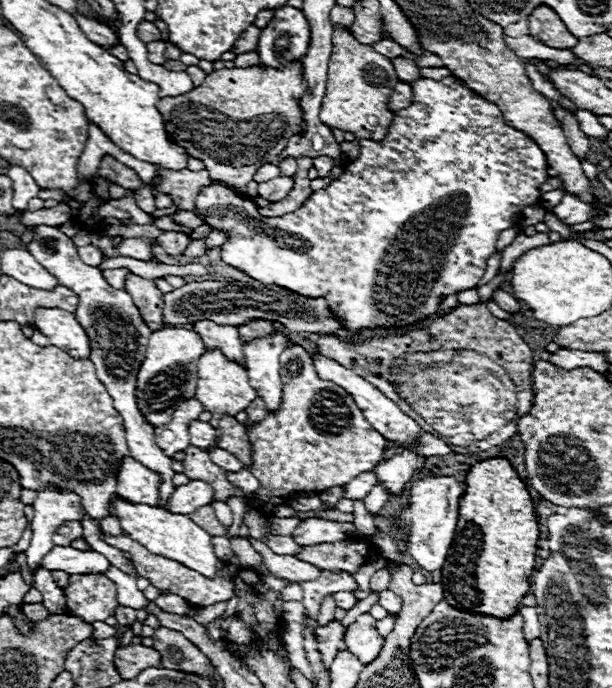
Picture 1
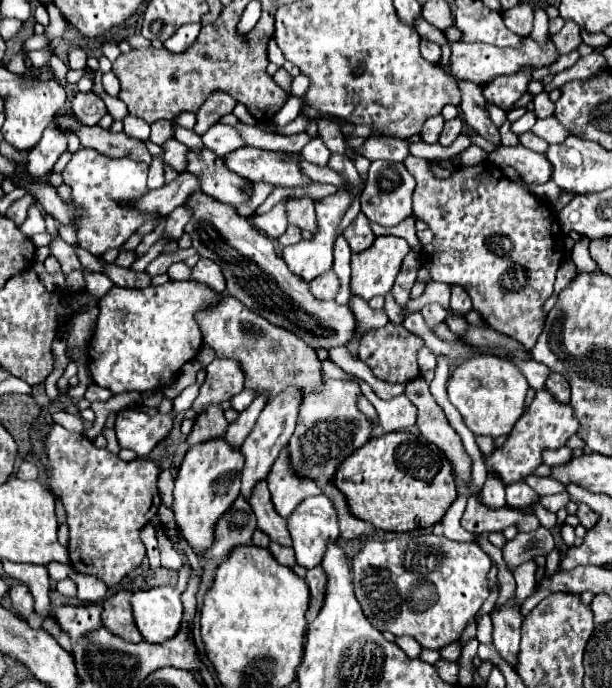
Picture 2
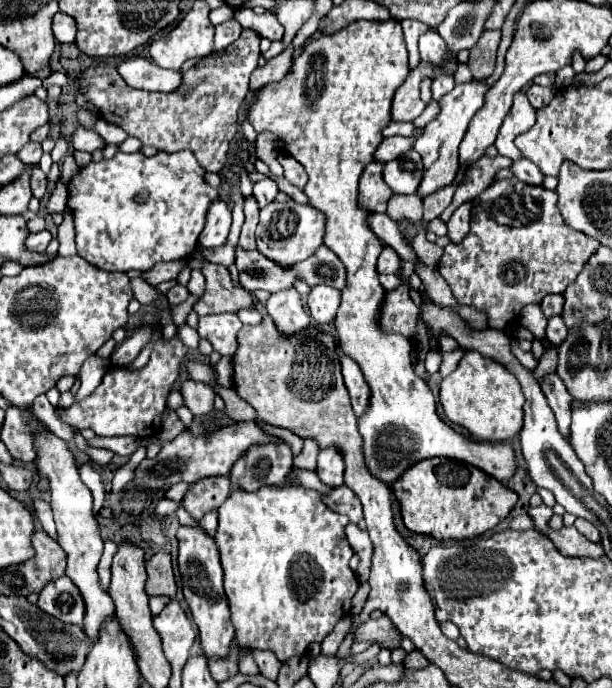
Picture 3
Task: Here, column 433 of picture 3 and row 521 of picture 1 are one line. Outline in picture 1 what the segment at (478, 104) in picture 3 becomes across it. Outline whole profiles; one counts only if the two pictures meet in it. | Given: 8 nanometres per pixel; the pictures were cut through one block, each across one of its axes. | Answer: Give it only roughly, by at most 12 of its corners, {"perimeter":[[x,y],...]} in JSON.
{"perimeter":[[116,498],[110,512],[150,552],[210,580],[212,536],[188,516]]}

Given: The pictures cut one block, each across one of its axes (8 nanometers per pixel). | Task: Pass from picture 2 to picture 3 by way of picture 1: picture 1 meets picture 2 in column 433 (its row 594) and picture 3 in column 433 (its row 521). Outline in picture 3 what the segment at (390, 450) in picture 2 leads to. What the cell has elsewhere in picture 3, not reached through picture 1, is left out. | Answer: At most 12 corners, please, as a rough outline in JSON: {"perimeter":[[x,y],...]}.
{"perimeter":[[452,458],[392,484],[408,530],[438,542],[498,526],[518,494]]}

